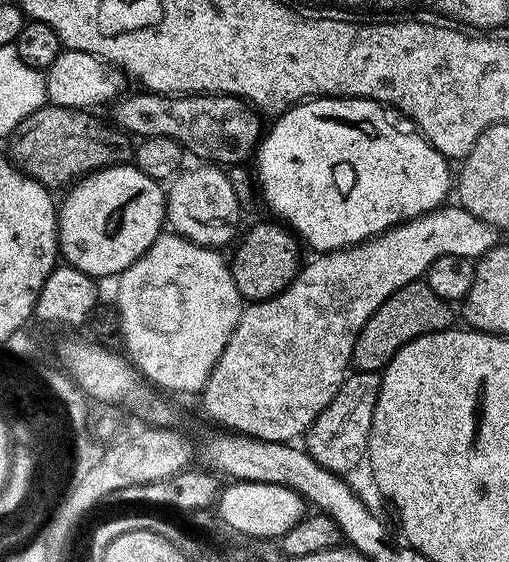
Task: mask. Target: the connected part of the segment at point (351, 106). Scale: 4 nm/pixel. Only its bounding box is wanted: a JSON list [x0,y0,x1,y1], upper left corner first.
[253,96,453,253]

